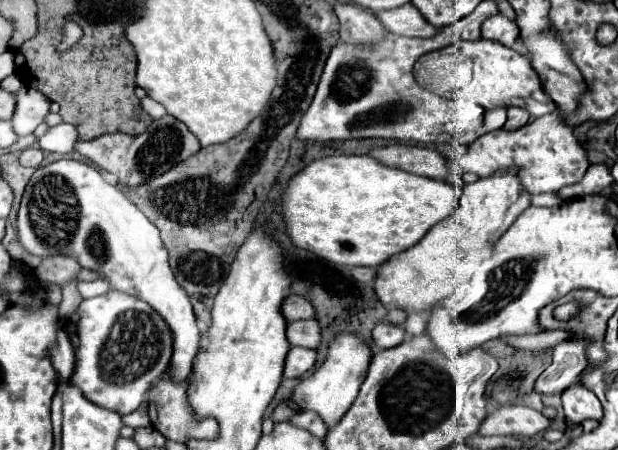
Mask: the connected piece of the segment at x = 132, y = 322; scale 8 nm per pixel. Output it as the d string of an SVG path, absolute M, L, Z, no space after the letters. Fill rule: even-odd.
M108 291L104 295L84 299L76 313L68 319L68 335L76 351L76 369L72 383L82 389L86 399L118 415L132 413L140 407L140 403L146 399L150 383L166 371L172 357L172 335L162 317L142 299L120 291Z

